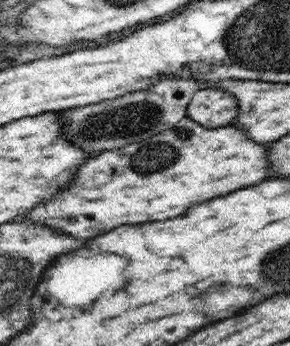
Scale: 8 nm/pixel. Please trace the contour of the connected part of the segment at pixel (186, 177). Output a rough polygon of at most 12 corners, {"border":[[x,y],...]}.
{"border":[[186,116],[18,215],[76,239],[270,177],[268,147]]}

